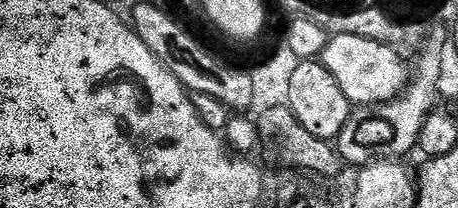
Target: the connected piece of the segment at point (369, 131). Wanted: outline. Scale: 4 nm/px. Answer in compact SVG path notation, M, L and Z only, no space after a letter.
M432 39L423 51L416 71L398 97L384 104L363 105L351 112L348 123L336 138L336 148L343 161L361 167L379 159L400 159L417 148L424 120L435 110L439 100L442 41Z

